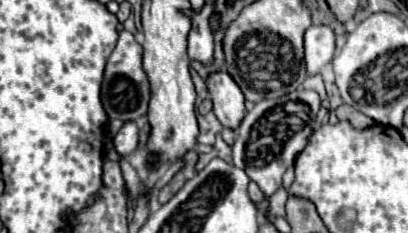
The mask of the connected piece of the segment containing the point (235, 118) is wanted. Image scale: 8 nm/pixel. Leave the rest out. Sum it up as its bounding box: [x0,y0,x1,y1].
[207,72,245,130]

